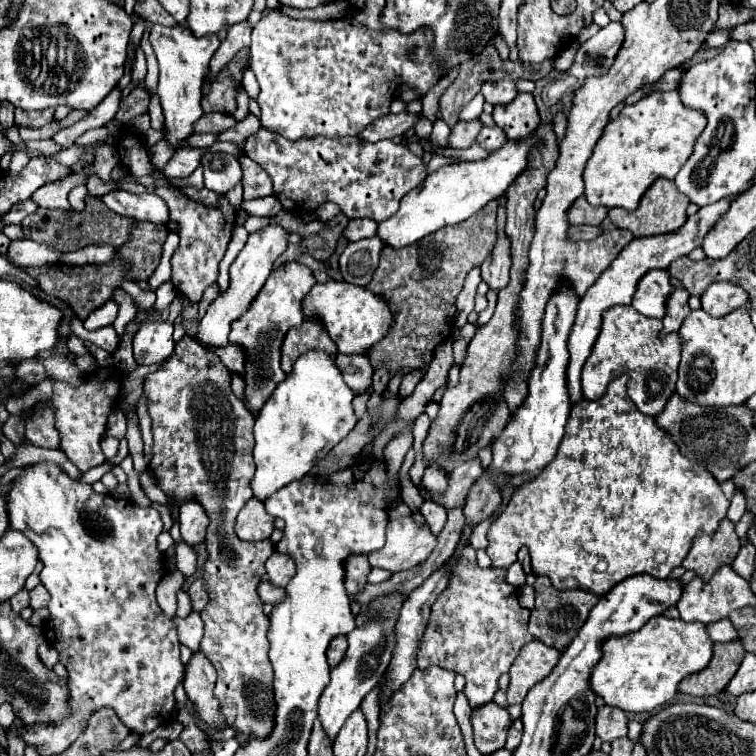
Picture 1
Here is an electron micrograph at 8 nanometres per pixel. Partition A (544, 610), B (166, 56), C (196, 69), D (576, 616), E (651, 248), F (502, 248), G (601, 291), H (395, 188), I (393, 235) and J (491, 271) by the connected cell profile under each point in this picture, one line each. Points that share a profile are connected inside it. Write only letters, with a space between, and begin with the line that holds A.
A D
B C
E G
F J
H
I

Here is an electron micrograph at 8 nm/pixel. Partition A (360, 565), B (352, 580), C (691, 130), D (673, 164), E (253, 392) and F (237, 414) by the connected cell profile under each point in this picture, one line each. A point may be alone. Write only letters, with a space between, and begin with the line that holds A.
A B
C D
E
F

